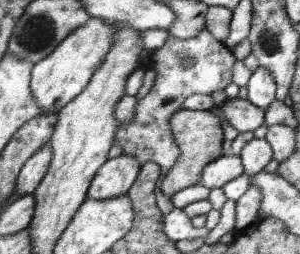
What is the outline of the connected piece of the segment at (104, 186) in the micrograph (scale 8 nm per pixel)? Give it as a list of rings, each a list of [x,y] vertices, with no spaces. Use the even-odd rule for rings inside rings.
[[[120,155],[112,158],[100,169],[90,189],[89,198],[111,199],[128,194],[143,169],[139,157]]]

